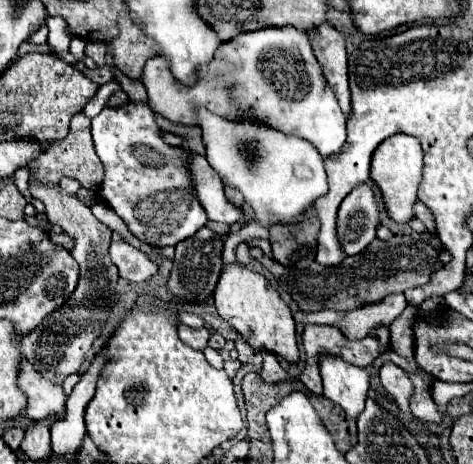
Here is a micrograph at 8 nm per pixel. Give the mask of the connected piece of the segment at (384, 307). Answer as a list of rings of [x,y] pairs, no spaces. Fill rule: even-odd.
[[[389,294],[377,304],[367,304],[363,308],[351,310],[351,314],[343,316],[343,312],[335,310],[321,310],[321,312],[295,312],[293,318],[297,326],[307,326],[307,324],[335,324],[341,326],[343,334],[351,340],[361,340],[377,324],[391,324],[401,312],[405,310],[407,300],[403,294]]]

